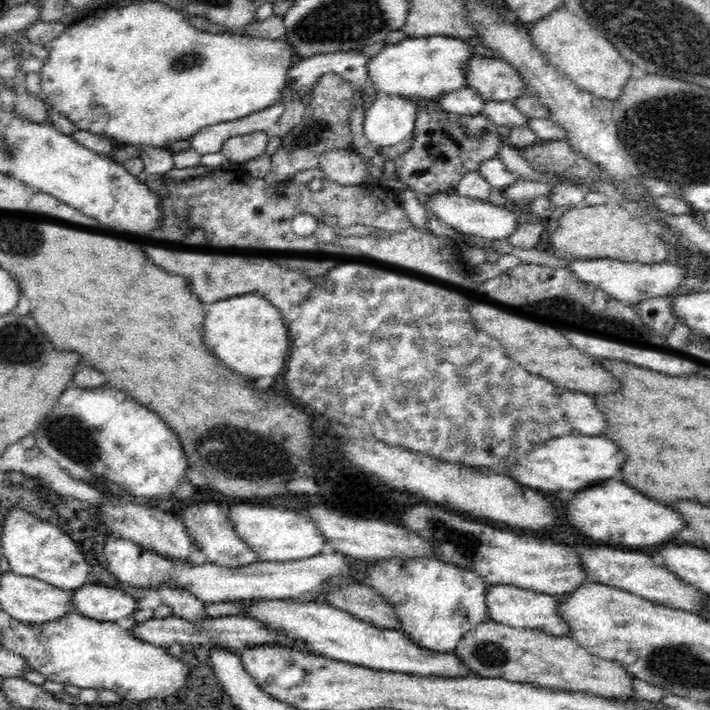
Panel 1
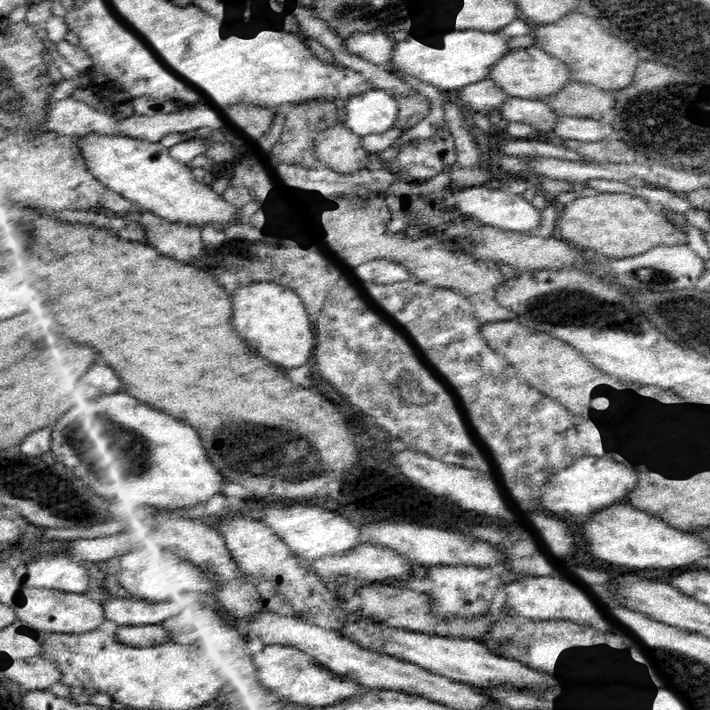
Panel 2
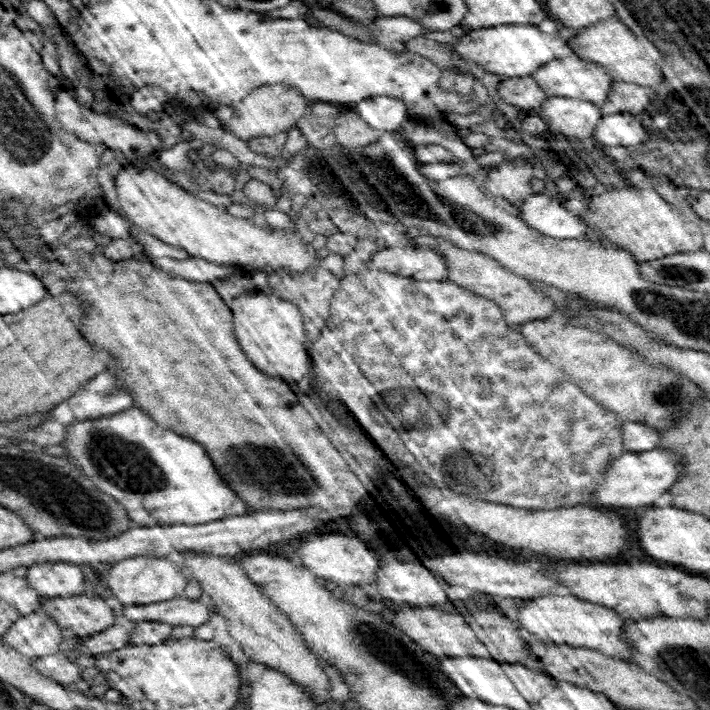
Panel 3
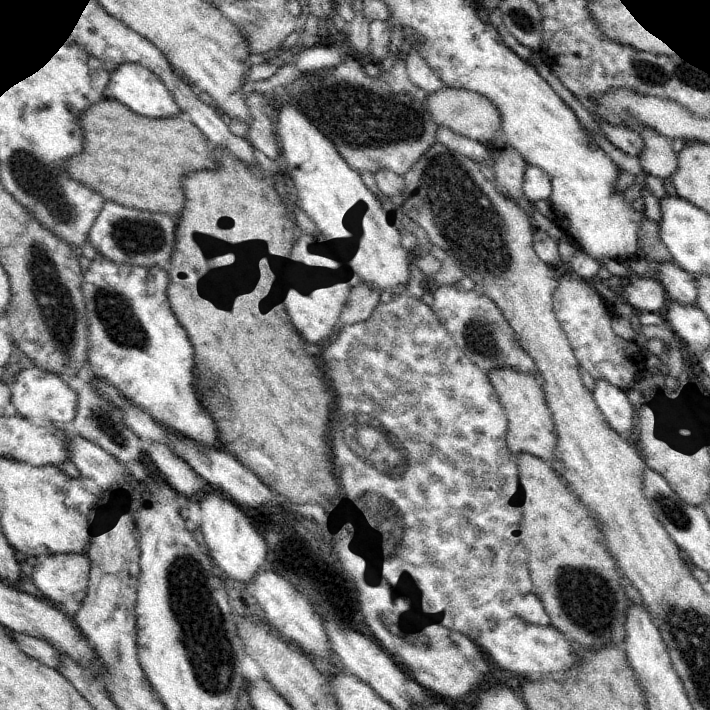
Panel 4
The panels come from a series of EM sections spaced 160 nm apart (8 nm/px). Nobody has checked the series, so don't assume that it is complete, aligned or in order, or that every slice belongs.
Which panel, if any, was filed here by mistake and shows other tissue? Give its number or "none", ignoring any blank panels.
none

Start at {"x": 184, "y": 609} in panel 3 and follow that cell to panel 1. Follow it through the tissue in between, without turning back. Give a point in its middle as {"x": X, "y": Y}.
{"x": 105, "y": 604}

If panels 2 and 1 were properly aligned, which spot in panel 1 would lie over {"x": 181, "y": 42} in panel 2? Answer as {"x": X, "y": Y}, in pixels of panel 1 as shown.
{"x": 192, "y": 49}

